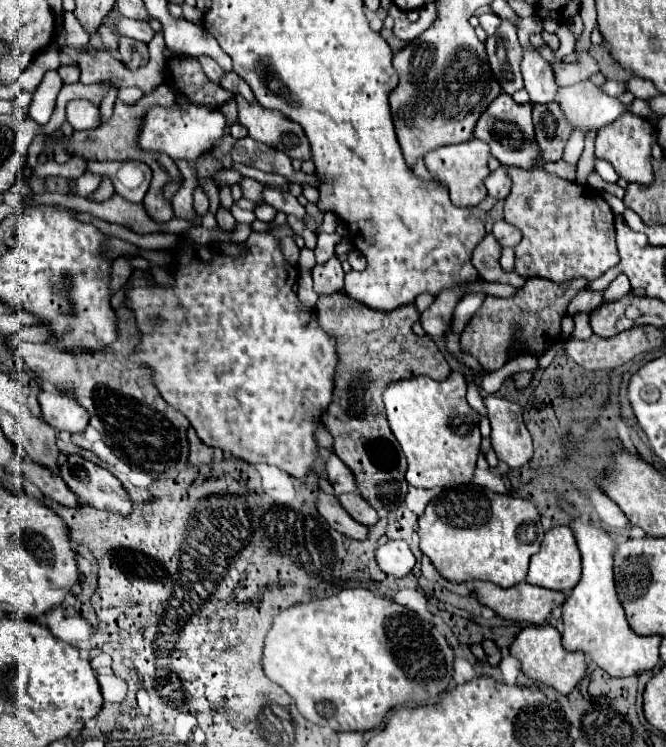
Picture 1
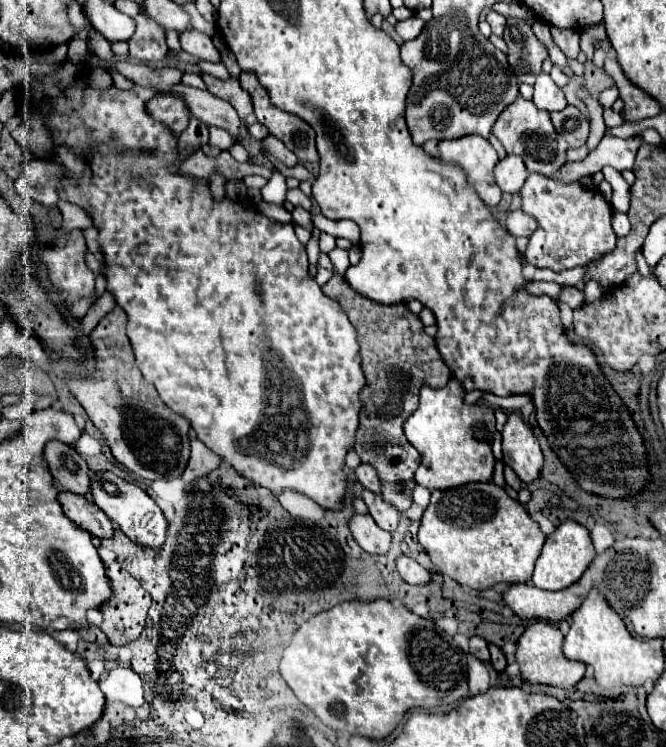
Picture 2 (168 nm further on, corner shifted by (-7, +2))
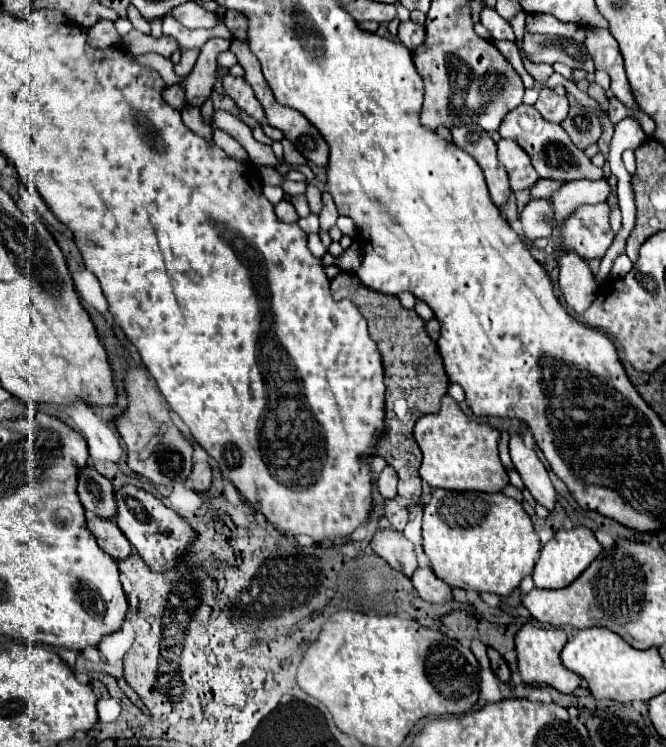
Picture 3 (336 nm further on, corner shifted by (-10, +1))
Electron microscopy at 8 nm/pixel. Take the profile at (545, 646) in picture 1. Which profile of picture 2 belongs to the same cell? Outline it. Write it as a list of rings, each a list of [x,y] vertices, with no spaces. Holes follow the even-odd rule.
[[[544,621],[528,625],[522,637],[518,639],[518,649],[516,649],[516,661],[520,665],[522,677],[530,683],[546,683],[562,689],[574,687],[584,677],[586,665],[580,661],[566,659],[562,653],[562,641],[564,641],[564,635],[556,625],[550,625]]]

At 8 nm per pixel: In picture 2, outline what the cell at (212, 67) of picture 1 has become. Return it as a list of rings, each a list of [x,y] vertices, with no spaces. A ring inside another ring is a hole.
[[[196,29],[182,31],[180,33],[180,45],[190,55],[196,55],[196,57],[200,57],[204,61],[210,61],[210,63],[220,63],[220,53],[212,45],[212,39],[208,35],[196,31]]]

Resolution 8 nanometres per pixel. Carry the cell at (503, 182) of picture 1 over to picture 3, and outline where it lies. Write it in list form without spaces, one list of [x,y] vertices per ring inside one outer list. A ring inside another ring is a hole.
[[[501,138],[497,142],[497,156],[499,156],[499,162],[507,168],[509,176],[511,176],[513,192],[531,188],[539,180],[533,164],[531,164],[531,158],[527,156],[527,152],[521,146],[517,146],[515,140]]]

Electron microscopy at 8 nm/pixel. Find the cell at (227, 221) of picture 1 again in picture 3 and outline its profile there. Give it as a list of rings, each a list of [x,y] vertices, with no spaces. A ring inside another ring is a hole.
[[[211,38],[201,48],[201,54],[195,62],[195,68],[183,82],[187,102],[191,106],[201,106],[213,92],[213,84],[217,80],[217,56],[229,50],[231,41],[224,38]]]

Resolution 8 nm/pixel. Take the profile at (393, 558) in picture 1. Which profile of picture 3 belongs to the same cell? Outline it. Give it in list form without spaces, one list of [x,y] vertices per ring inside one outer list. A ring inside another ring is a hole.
[[[419,568],[413,578],[411,578],[415,590],[419,592],[419,596],[427,602],[433,602],[433,604],[443,604],[443,602],[451,602],[453,600],[453,594],[451,594],[451,588],[441,582],[431,568]]]

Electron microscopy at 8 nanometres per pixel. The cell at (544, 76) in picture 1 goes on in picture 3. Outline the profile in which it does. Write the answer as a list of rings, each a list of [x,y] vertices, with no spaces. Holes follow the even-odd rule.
[[[543,88],[539,92],[539,98],[535,102],[535,108],[539,110],[539,114],[547,120],[547,122],[563,122],[563,118],[567,118],[567,110],[569,110],[569,100],[567,96],[559,96],[555,94],[551,88]]]

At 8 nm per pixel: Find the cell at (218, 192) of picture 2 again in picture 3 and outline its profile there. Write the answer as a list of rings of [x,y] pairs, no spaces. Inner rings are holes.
[[[189,106],[181,111],[183,123],[193,132],[205,139],[212,139],[213,130],[202,118],[200,107]]]

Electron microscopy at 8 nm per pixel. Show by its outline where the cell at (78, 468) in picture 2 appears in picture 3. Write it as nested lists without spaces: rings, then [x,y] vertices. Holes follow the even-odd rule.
[[[87,466],[79,470],[79,488],[77,494],[85,510],[99,518],[111,520],[115,516],[115,490],[111,482],[101,476],[95,468]]]

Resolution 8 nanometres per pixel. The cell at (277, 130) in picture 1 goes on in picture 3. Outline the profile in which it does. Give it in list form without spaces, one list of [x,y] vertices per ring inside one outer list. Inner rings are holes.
[[[233,40],[231,42],[231,52],[235,52],[237,54],[237,58],[239,58],[239,64],[245,68],[245,80],[251,84],[251,88],[253,88],[253,92],[255,92],[255,96],[257,96],[257,100],[261,102],[261,106],[265,108],[265,114],[267,114],[267,122],[273,126],[273,128],[279,128],[293,144],[295,144],[295,148],[307,158],[307,160],[311,160],[311,162],[315,162],[317,166],[327,166],[327,162],[329,162],[329,146],[327,146],[327,142],[325,142],[325,138],[321,136],[321,132],[301,114],[301,112],[297,112],[297,110],[293,110],[293,108],[283,108],[281,104],[277,104],[277,100],[273,98],[273,92],[271,92],[271,88],[269,88],[269,84],[265,82],[265,78],[263,78],[263,74],[261,74],[261,66],[259,66],[259,60],[255,58],[255,54],[251,54],[251,50],[249,50],[249,46],[247,46],[247,42],[241,42],[241,40]]]

